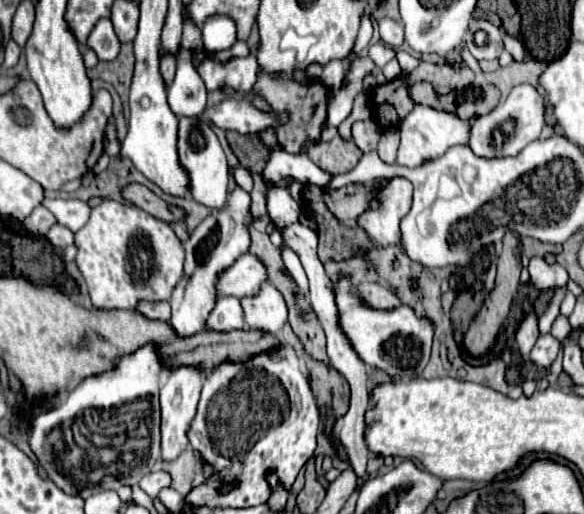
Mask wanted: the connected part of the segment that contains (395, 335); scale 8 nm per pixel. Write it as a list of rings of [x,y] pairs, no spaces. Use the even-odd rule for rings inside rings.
[[[339,274],[337,282],[333,284],[333,290],[339,328],[351,342],[357,356],[367,366],[383,370],[385,374],[397,380],[419,378],[423,374],[431,356],[431,342],[435,334],[435,324],[427,316],[417,316],[417,312],[407,304],[401,304],[391,310],[377,310],[367,306],[363,298],[357,294],[349,274]]]

